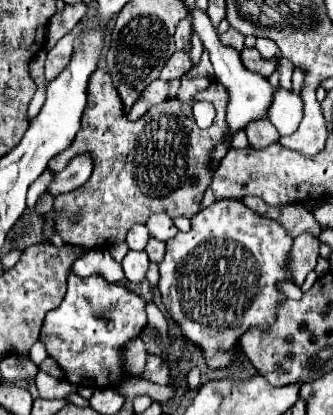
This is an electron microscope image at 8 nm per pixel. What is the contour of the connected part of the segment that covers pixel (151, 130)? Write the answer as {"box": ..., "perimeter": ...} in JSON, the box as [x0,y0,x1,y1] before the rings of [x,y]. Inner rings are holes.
{"box":[50,71,228,247],"perimeter":[[[94,71],[88,79],[88,105],[82,115],[82,127],[76,133],[76,139],[68,149],[58,153],[50,159],[50,169],[64,169],[72,157],[78,153],[92,151],[92,157],[96,157],[96,167],[92,177],[76,191],[58,195],[54,199],[54,209],[58,209],[56,217],[56,229],[64,243],[82,245],[82,247],[106,247],[126,241],[126,233],[134,223],[146,223],[152,213],[168,213],[172,219],[176,217],[188,217],[192,219],[202,211],[202,197],[208,185],[212,183],[214,169],[212,169],[212,151],[218,143],[222,143],[228,137],[228,123],[226,123],[226,107],[228,107],[228,91],[224,85],[210,85],[206,91],[196,95],[198,101],[210,101],[216,107],[214,123],[208,129],[198,129],[192,107],[182,105],[176,99],[164,101],[164,105],[152,107],[140,121],[130,123],[124,117],[124,109],[120,105],[120,97],[116,89],[112,87],[112,79],[106,71]],[[72,217],[78,221],[72,223]]]}

